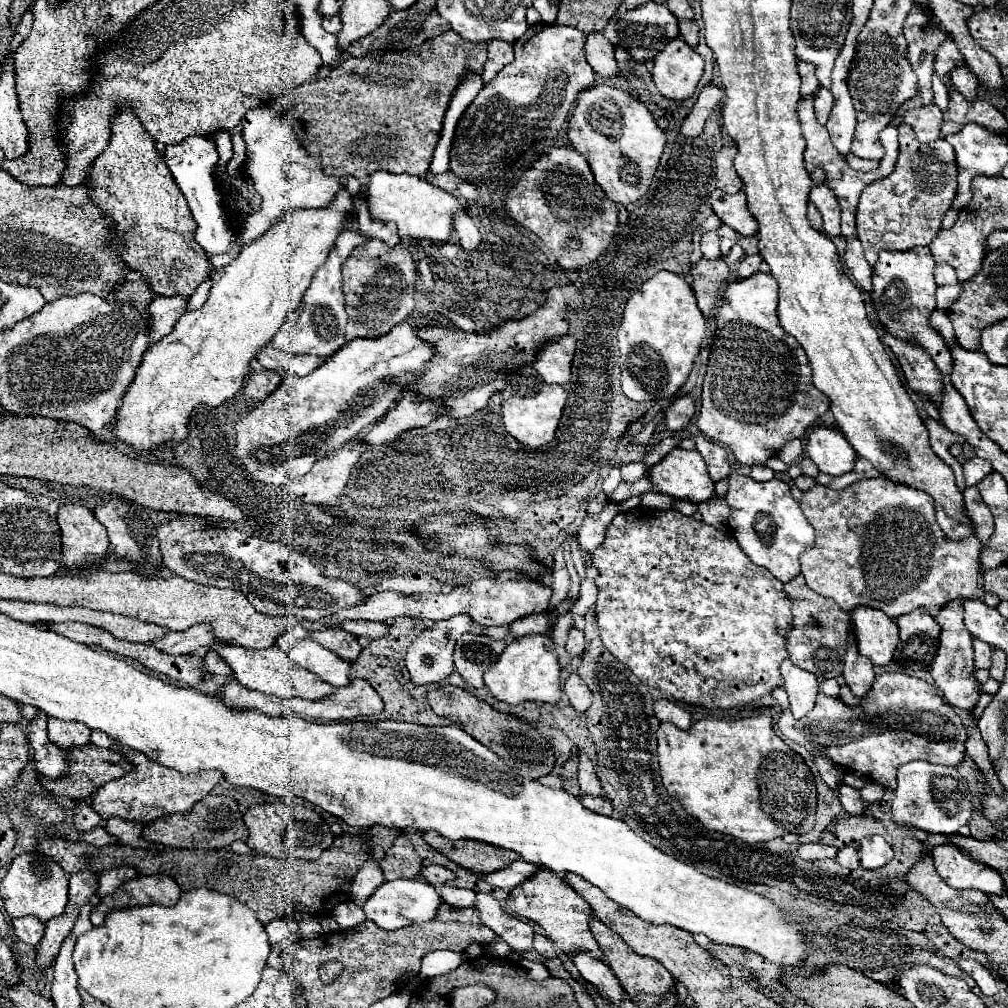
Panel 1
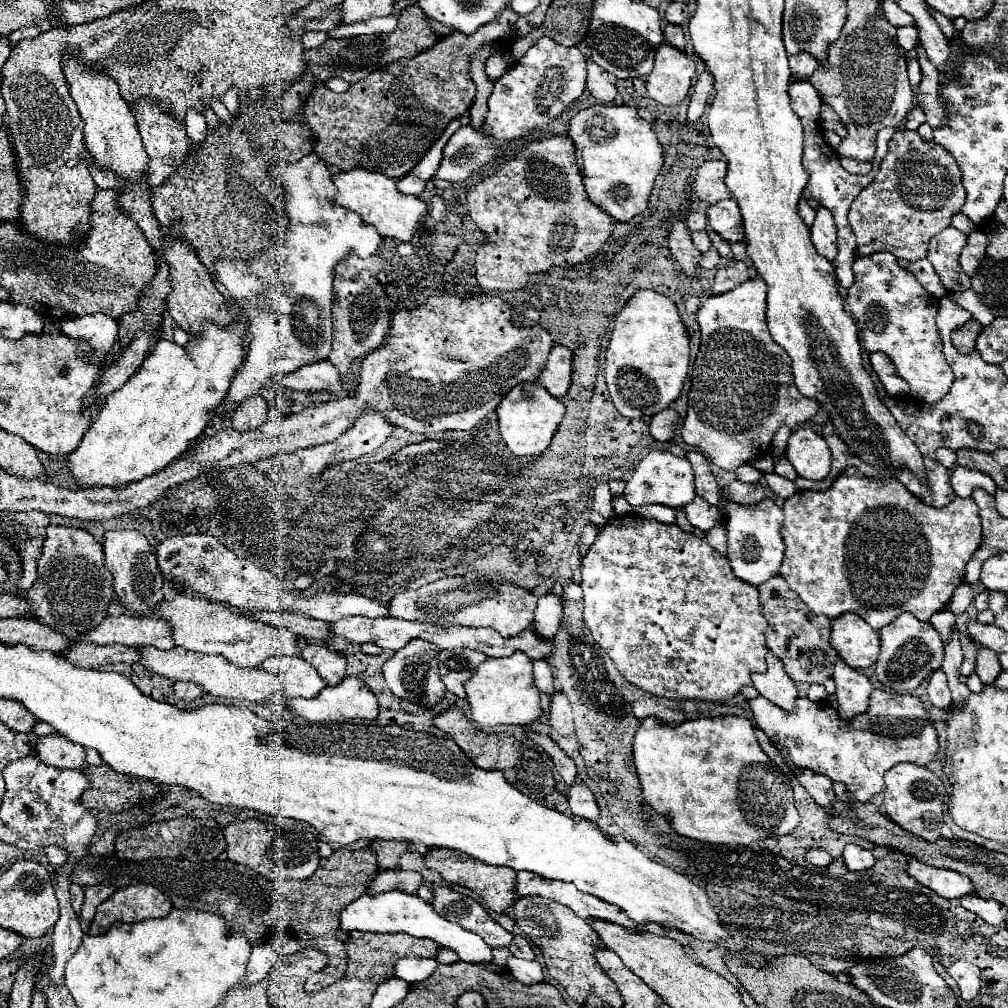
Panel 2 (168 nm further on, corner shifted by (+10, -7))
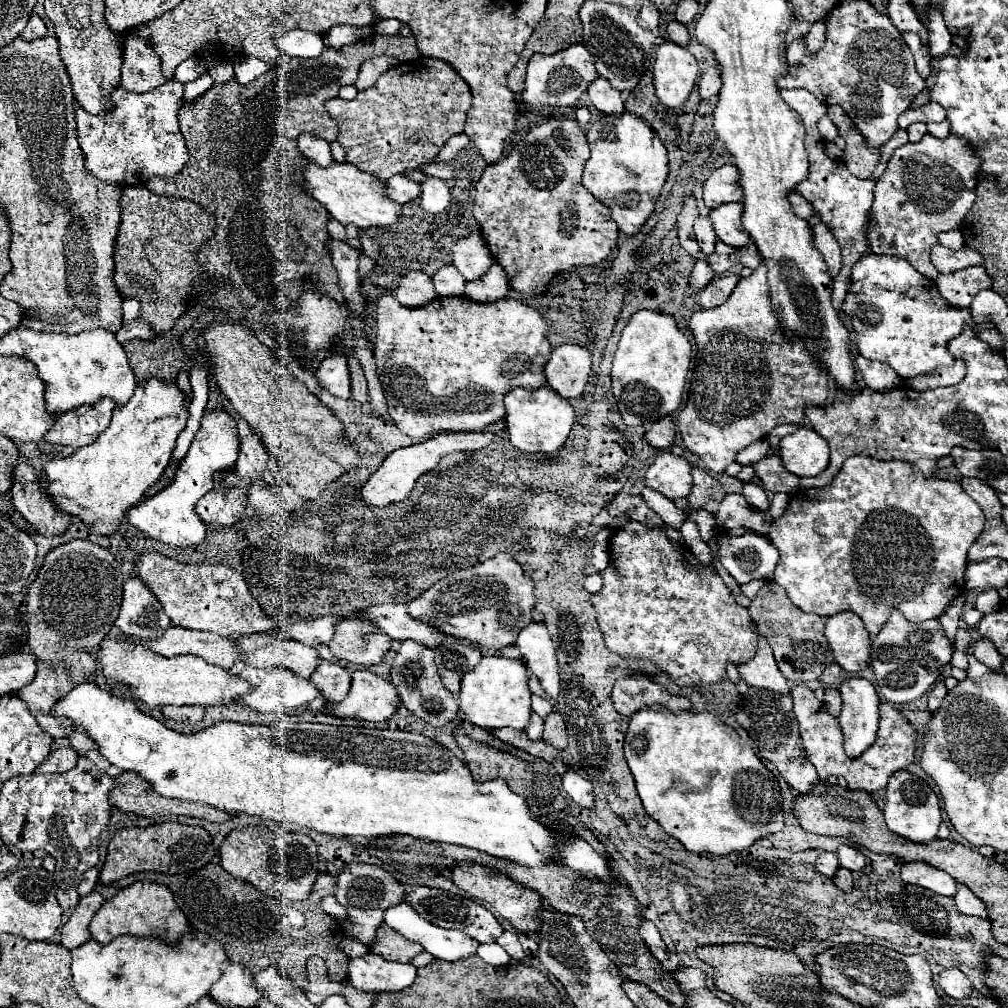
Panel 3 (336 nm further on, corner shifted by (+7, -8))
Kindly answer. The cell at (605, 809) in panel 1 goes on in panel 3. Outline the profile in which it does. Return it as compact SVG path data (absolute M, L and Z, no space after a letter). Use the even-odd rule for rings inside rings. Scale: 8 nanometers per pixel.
M566 771L562 775L562 787L564 791L568 793L568 797L572 801L576 801L578 805L586 807L586 809L592 809L594 807L594 795L592 795L592 783L584 777L580 777L578 773L574 771Z

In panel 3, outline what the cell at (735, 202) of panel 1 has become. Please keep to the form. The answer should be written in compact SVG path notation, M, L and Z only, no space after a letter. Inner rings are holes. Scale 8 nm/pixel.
M724 203L718 209L710 211L710 221L720 241L730 247L746 247L750 243L750 235L742 227L742 203Z

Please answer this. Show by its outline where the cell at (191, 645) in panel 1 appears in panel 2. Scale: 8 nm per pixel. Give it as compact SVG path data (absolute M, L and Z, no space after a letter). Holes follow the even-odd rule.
M75 644L65 654L73 664L85 666L85 668L97 668L101 664L113 664L113 662L127 662L127 664L139 664L141 650L129 648L129 646L97 646L97 644Z

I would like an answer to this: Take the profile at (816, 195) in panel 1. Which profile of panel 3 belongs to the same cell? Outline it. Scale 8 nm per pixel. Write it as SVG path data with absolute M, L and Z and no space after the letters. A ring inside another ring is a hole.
M818 223L812 227L812 239L814 239L814 247L822 253L826 265L828 265L828 273L834 279L840 271L840 247L834 239L834 235L830 233L830 229L826 229L824 223Z

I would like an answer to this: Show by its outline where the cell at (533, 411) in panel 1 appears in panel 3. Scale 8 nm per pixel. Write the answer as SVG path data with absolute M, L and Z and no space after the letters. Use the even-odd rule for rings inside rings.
M518 387L510 391L504 401L506 401L506 431L510 443L518 451L552 455L564 445L574 423L574 409L552 387L542 387L536 391L526 391Z

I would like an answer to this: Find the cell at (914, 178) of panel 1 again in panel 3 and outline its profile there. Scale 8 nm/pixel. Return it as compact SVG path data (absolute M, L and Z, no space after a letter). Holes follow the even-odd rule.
M924 135L918 143L906 143L894 151L886 171L874 187L874 205L868 223L868 241L878 255L898 255L922 275L936 279L930 249L940 231L958 229L976 199L976 183L982 159L970 143L958 135L944 139Z

